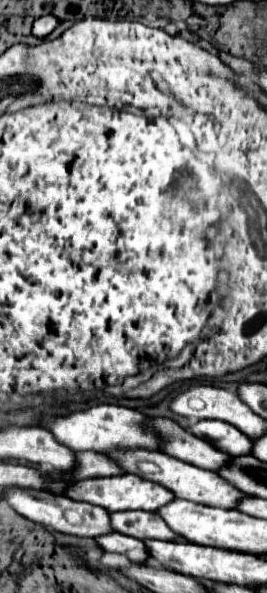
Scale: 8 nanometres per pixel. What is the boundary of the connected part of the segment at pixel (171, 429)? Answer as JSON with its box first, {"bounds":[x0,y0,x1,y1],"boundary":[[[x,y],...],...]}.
{"bounds":[152,418,228,472],"boundary":[[[152,418],[152,428],[164,438],[166,454],[172,454],[174,458],[180,458],[182,462],[188,462],[212,472],[216,472],[218,466],[226,462],[226,456],[228,456],[226,452],[210,446],[206,440],[196,438],[194,434],[188,434],[174,420]]]}

